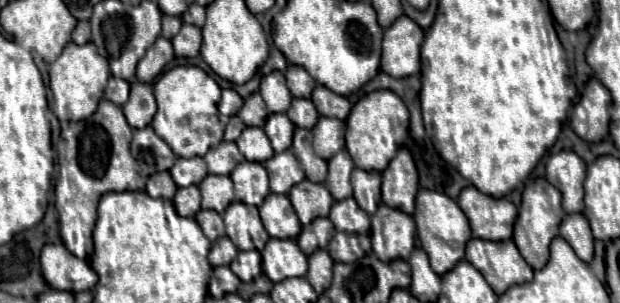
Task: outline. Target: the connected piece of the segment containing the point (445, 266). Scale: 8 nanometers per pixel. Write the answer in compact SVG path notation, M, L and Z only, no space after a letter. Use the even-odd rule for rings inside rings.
M420 189L416 197L416 211L414 211L414 221L416 221L416 233L422 243L422 249L430 257L430 267L438 273L444 275L450 271L458 261L464 259L464 249L466 243L472 239L470 223L468 217L462 213L458 203L444 193L438 191L428 191Z

